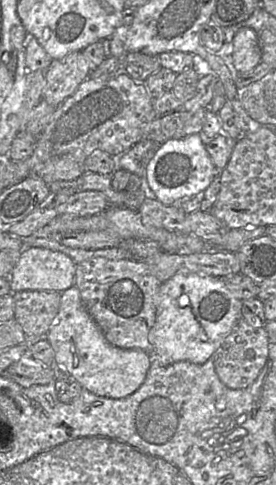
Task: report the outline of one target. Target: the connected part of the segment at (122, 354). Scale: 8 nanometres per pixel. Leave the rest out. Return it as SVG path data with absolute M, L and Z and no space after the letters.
M75 285L61 292L58 313L45 339L54 351L53 363L66 369L71 380L78 382L83 389L102 397L121 399L135 392L144 382L151 363L151 353L140 349L120 348L107 341L102 330L85 309L79 290Z

